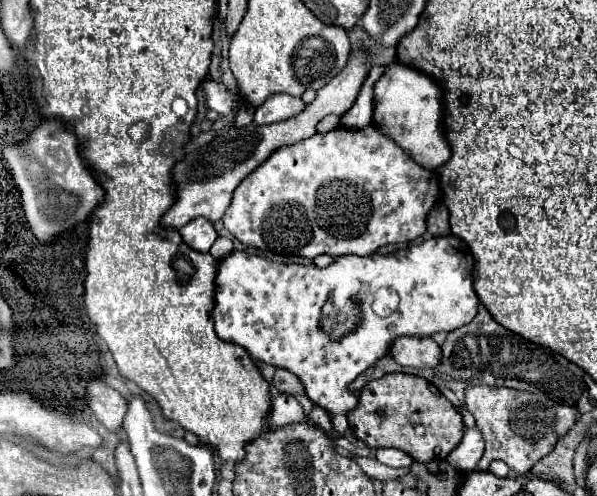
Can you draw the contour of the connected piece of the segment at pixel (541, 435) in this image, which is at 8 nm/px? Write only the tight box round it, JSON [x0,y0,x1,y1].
[464,385,578,475]

